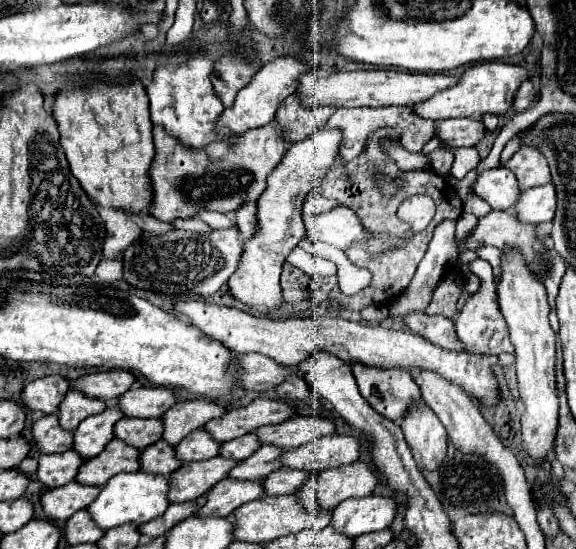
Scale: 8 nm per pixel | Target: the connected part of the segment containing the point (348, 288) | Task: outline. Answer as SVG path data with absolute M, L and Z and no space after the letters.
M301 239L298 247L304 251L314 254L314 256L322 256L326 260L332 260L338 266L338 282L340 282L340 290L348 296L364 290L370 286L372 282L372 274L368 274L366 268L356 266L354 262L350 262L350 258L346 258L346 254L342 250L336 250L334 246L327 244L313 244L311 241Z

